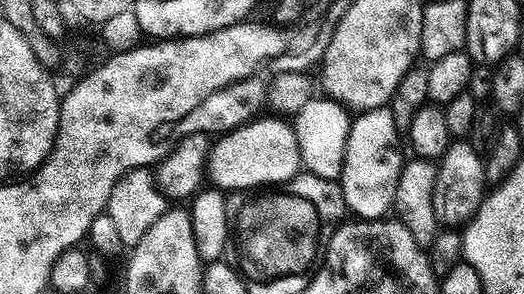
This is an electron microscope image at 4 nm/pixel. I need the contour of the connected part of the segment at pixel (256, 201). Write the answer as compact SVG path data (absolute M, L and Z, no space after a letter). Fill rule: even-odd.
M281 187L258 188L256 191L246 193L234 192L229 197L229 228L231 249L234 254L243 249L245 241L251 235L261 235L261 239L275 239L275 231L281 229L281 237L275 249L279 253L293 251L293 255L305 261L303 267L309 267L311 272L316 273L323 260L323 250L337 227L334 221L323 215L321 201L313 201L309 197L286 191Z

